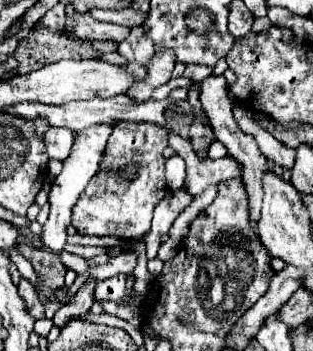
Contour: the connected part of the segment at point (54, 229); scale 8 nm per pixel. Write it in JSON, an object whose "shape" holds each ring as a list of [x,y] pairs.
{"shape":[[[108,122],[108,124],[100,124],[100,126],[90,126],[90,128],[84,128],[82,132],[76,132],[74,134],[74,144],[72,144],[72,150],[70,150],[70,156],[64,160],[64,166],[62,166],[62,172],[54,178],[52,182],[52,190],[50,190],[50,216],[44,224],[44,232],[42,232],[42,242],[46,246],[52,248],[52,252],[62,252],[64,244],[66,244],[66,228],[70,226],[70,216],[72,216],[72,206],[76,204],[78,196],[84,192],[86,184],[90,182],[90,178],[98,172],[98,164],[100,164],[100,156],[106,148],[106,142],[108,142],[108,136],[112,134],[114,126],[118,122]]]}

